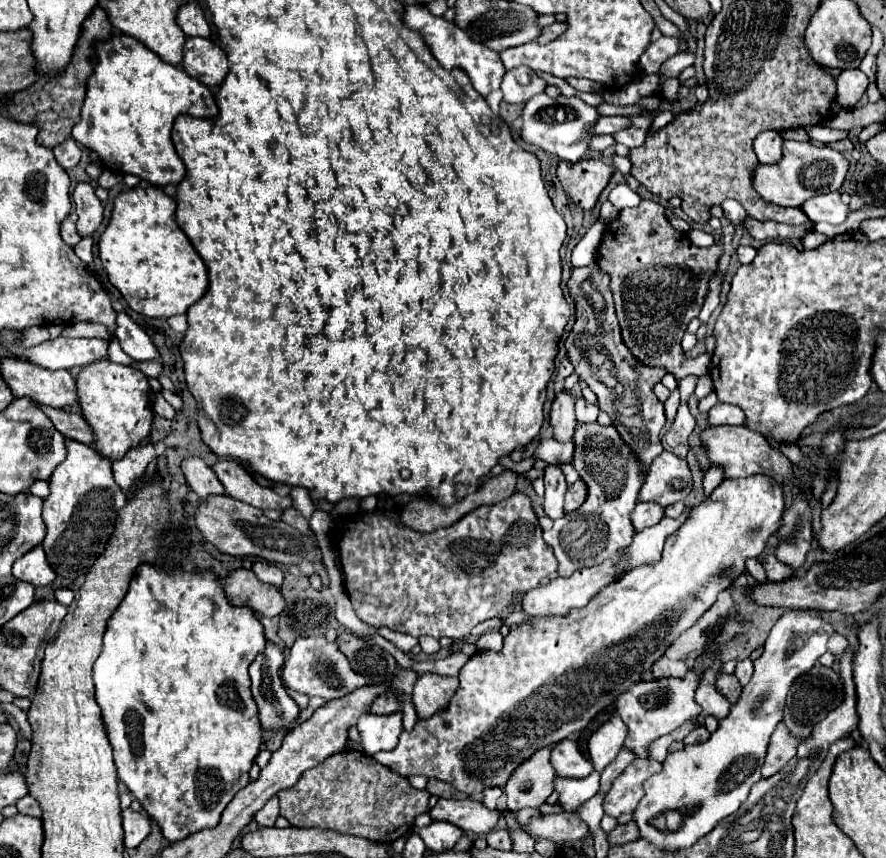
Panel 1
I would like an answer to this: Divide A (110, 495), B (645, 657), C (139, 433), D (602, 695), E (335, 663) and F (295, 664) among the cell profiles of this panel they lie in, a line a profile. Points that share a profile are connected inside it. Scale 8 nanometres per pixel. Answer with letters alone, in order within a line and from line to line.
A
B D
C
E F

